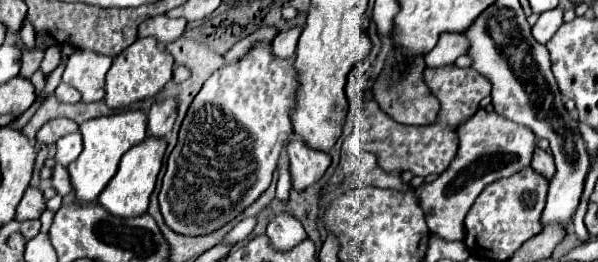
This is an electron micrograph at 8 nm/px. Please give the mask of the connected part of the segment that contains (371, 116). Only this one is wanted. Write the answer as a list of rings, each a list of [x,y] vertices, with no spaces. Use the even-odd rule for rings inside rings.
[[[455,64],[441,68],[425,68],[423,80],[441,104],[437,120],[429,126],[405,126],[395,122],[381,110],[379,102],[373,98],[371,88],[363,90],[359,112],[362,122],[358,122],[356,128],[359,129],[359,134],[365,135],[365,150],[375,154],[379,166],[387,172],[411,170],[415,176],[421,178],[445,172],[445,168],[449,166],[459,148],[457,126],[467,122],[479,110],[479,102],[485,98],[485,94],[491,94],[491,84],[485,76],[473,72],[473,68],[457,68]]]

